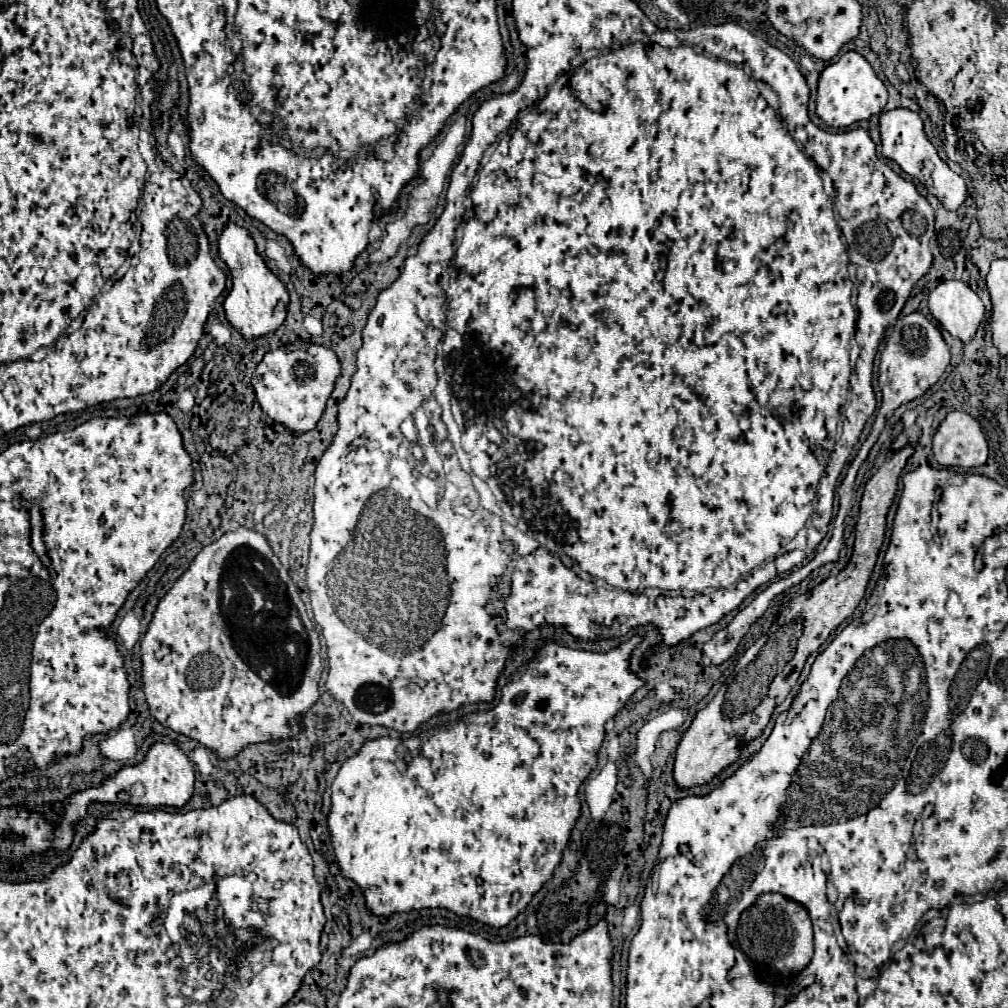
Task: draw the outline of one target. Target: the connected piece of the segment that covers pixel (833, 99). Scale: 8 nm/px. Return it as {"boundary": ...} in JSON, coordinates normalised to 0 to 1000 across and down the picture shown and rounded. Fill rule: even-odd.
{"boundary":[[[843,50],[815,69],[812,79],[810,113],[825,127],[839,127],[853,119],[861,119],[867,113],[873,113],[879,105],[879,99],[881,89],[865,69],[863,62],[849,50]]]}

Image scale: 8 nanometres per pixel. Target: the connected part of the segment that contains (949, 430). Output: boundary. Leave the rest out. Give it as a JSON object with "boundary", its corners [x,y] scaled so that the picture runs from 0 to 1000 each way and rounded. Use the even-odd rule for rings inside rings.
{"boundary":[[[942,409],[927,431],[927,452],[935,462],[974,462],[980,438],[972,421],[958,409]]]}

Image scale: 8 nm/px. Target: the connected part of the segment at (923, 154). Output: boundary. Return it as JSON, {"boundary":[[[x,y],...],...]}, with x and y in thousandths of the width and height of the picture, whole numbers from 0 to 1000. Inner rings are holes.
{"boundary":[[[889,107],[873,113],[873,133],[875,133],[875,153],[887,159],[899,173],[911,177],[940,208],[948,208],[958,198],[958,183],[952,173],[940,167],[938,161],[933,159],[929,147],[917,133],[917,121],[911,111],[901,107]]]}

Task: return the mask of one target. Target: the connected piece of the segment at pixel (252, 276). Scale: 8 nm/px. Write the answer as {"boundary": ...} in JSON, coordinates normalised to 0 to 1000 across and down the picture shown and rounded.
{"boundary":[[[224,222],[216,238],[216,256],[230,272],[230,288],[222,298],[222,310],[226,319],[240,331],[240,335],[252,337],[278,325],[288,300],[286,290],[278,276],[266,268],[262,256],[254,250],[254,240],[248,236],[248,232],[234,222]]]}

